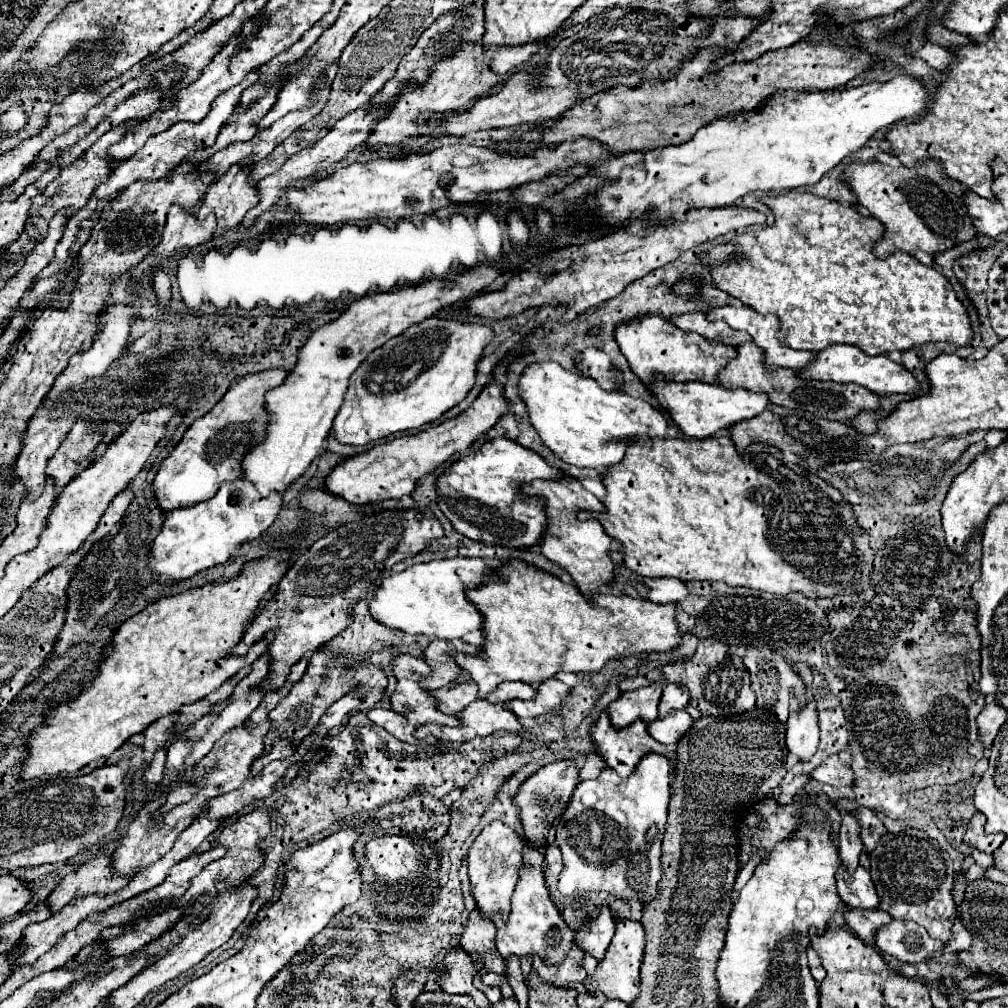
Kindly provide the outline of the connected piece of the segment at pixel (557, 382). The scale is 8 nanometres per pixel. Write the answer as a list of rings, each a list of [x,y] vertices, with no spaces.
[[[556,362],[530,364],[520,378],[520,396],[528,404],[530,422],[542,442],[566,464],[578,468],[594,468],[604,474],[610,466],[620,464],[634,438],[668,438],[668,422],[660,410],[620,390],[608,392],[596,380],[568,372]]]

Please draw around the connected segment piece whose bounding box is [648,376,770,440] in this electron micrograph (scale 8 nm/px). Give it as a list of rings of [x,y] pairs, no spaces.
[[[658,376],[656,384],[652,382],[648,386],[656,394],[658,402],[670,412],[672,420],[680,426],[680,430],[686,436],[698,438],[698,440],[722,434],[722,432],[730,430],[734,424],[762,414],[770,404],[768,394],[750,392],[750,390],[728,390],[722,384],[700,384],[700,382],[672,384],[672,382],[664,380],[662,376]]]

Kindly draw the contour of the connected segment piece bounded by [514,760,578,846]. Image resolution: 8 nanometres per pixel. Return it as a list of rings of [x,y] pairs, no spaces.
[[[564,760],[564,762],[554,762],[554,764],[548,764],[548,766],[540,768],[538,772],[534,772],[520,786],[518,794],[514,796],[514,804],[520,806],[520,820],[524,824],[528,840],[532,840],[538,846],[544,844],[544,840],[548,836],[548,830],[554,824],[554,818],[564,812],[576,782],[578,782],[578,768],[576,768],[576,764]]]

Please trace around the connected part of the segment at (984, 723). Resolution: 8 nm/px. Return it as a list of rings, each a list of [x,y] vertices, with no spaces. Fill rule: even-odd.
[[[986,704],[984,710],[978,716],[978,734],[980,734],[980,742],[984,744],[984,754],[990,752],[992,740],[996,738],[998,730],[1002,728],[1002,724],[1006,722],[1006,710],[998,704]]]

